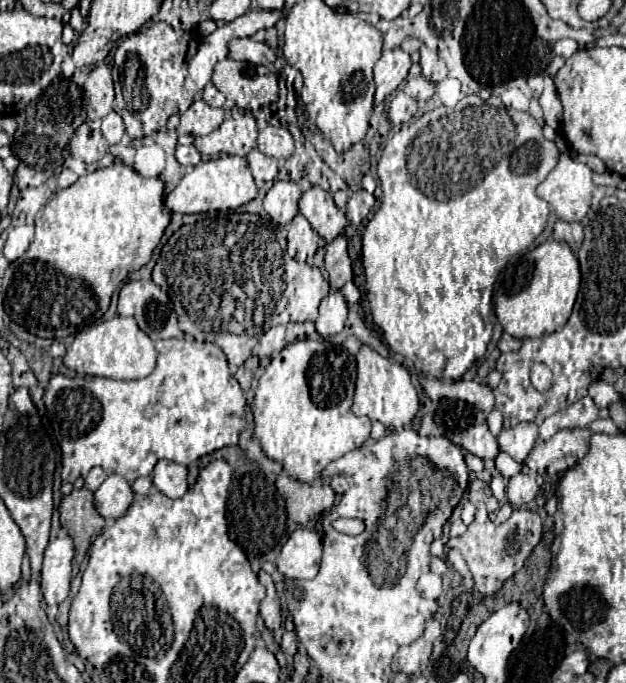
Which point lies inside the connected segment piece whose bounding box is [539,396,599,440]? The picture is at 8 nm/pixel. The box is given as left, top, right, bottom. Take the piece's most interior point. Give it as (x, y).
(583, 412)

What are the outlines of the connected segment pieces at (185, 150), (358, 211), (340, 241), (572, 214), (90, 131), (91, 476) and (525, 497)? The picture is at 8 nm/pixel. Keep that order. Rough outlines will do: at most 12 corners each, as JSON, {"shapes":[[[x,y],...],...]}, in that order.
{"shapes":[[[177,146],[175,158],[181,166],[195,166],[201,154],[195,146]],[[353,192],[345,212],[349,226],[359,226],[375,204],[373,194]],[[346,236],[335,238],[325,254],[331,288],[353,279]],[[564,136],[557,166],[537,186],[559,220],[581,222],[591,206],[591,170]],[[89,122],[69,142],[71,154],[85,164],[107,154],[107,140]],[[93,468],[85,476],[85,488],[95,492],[107,478],[103,468]],[[515,474],[507,484],[513,508],[529,504],[539,492],[531,474]]]}

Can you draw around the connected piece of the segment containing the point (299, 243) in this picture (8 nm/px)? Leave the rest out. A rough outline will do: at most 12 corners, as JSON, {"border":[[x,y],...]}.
{"border":[[303,214],[289,222],[287,252],[307,260],[319,248],[319,234]]}

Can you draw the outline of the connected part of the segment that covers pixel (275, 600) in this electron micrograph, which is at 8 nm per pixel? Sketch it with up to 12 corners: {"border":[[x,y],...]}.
{"border":[[265,570],[259,580],[267,594],[261,602],[261,616],[269,630],[283,626],[281,600]]}

